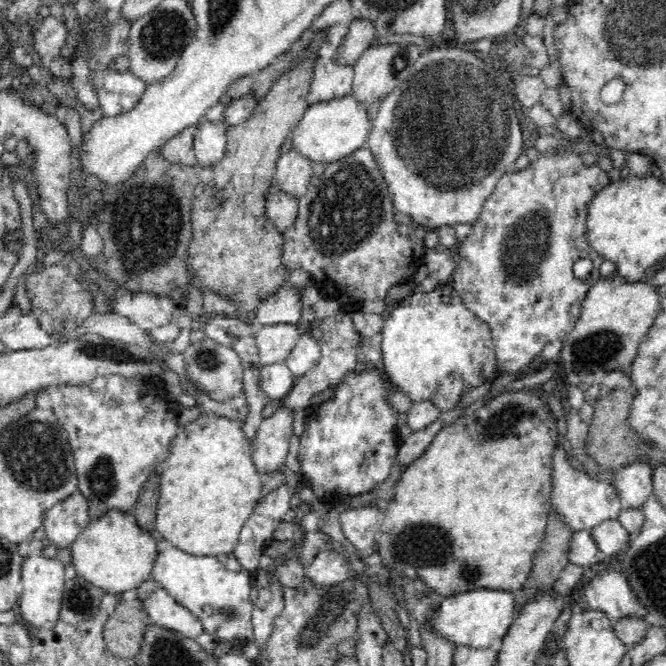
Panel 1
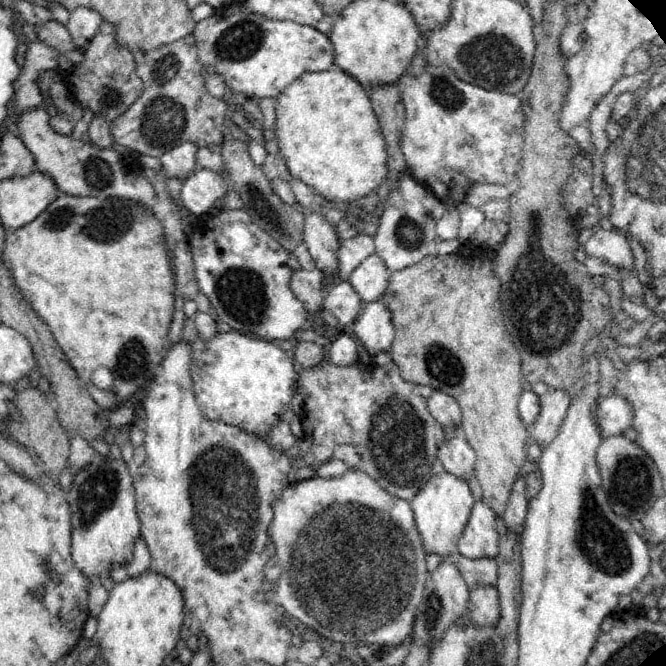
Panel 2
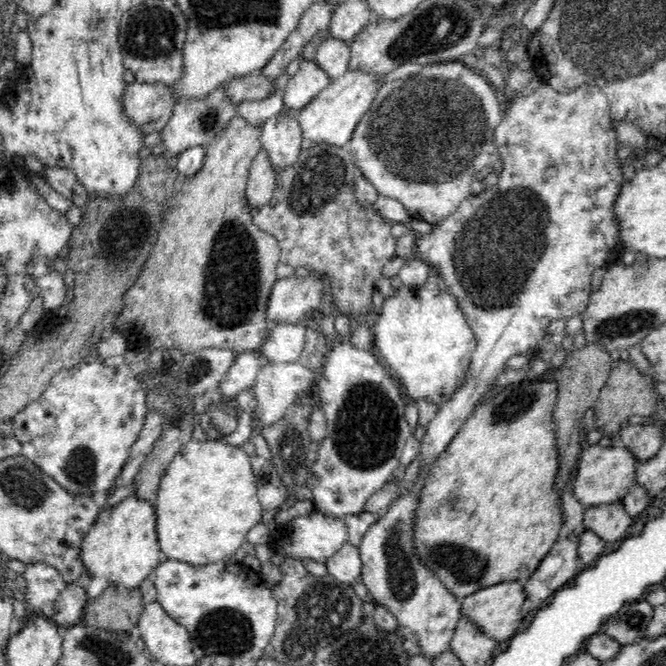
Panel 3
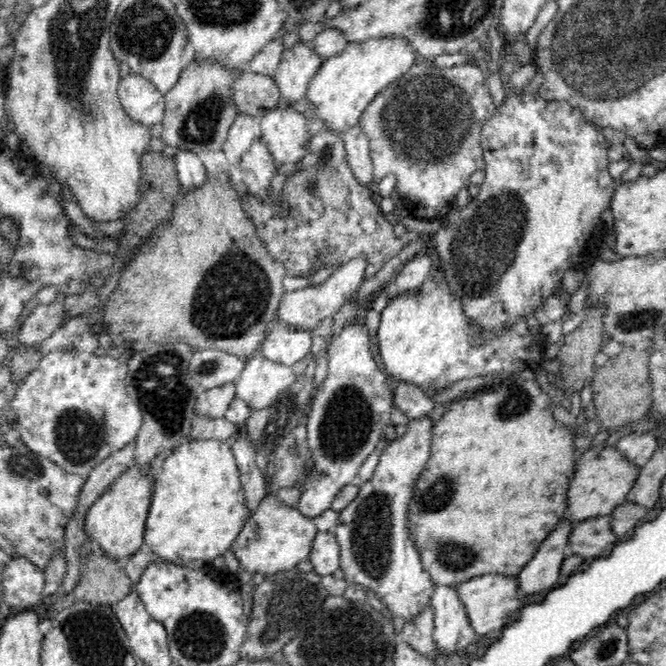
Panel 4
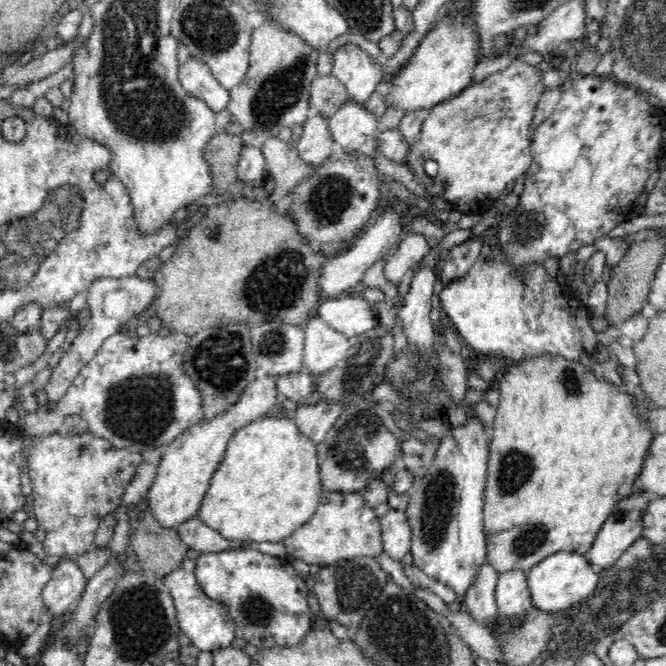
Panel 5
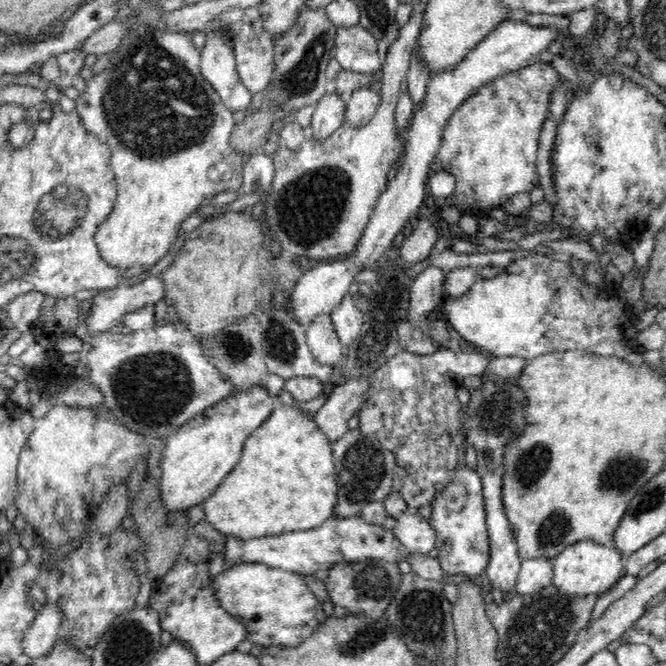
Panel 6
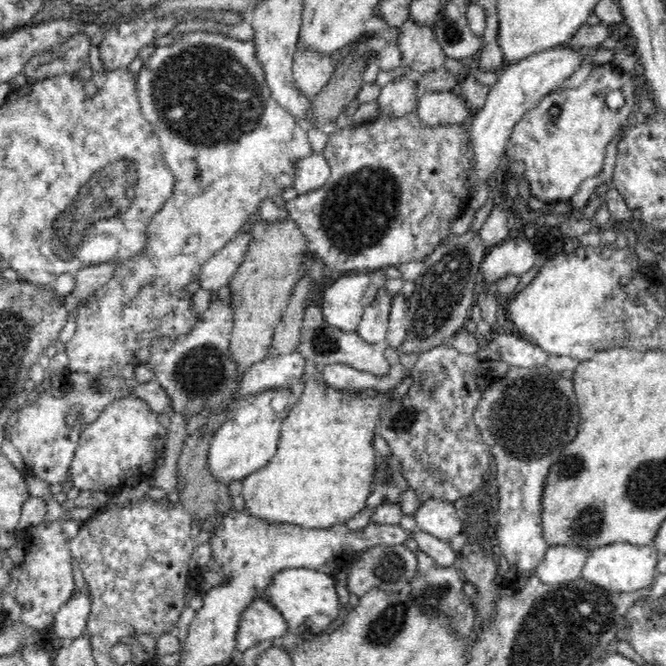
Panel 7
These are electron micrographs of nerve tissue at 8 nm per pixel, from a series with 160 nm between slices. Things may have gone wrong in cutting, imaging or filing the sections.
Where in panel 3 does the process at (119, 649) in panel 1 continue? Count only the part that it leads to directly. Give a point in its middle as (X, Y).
(117, 609)

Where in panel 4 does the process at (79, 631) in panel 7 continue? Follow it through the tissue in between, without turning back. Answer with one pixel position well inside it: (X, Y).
(23, 581)

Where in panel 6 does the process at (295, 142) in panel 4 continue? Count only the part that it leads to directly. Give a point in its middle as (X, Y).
(362, 106)

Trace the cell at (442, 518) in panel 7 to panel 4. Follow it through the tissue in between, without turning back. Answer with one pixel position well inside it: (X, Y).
(325, 557)

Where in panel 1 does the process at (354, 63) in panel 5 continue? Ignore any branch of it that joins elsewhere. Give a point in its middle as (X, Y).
(331, 80)

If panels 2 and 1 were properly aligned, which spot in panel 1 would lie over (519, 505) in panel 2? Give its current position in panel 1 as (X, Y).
(281, 78)

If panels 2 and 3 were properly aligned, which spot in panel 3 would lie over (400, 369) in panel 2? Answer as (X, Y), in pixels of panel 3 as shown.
(264, 257)

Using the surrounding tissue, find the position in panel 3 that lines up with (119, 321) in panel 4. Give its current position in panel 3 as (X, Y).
(128, 326)

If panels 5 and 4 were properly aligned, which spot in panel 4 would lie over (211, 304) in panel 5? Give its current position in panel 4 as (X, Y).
(164, 323)

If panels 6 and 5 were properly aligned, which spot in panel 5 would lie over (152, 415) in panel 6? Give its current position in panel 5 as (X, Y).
(151, 428)

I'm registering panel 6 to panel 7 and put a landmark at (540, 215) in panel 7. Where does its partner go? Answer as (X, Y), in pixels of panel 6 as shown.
(487, 217)

